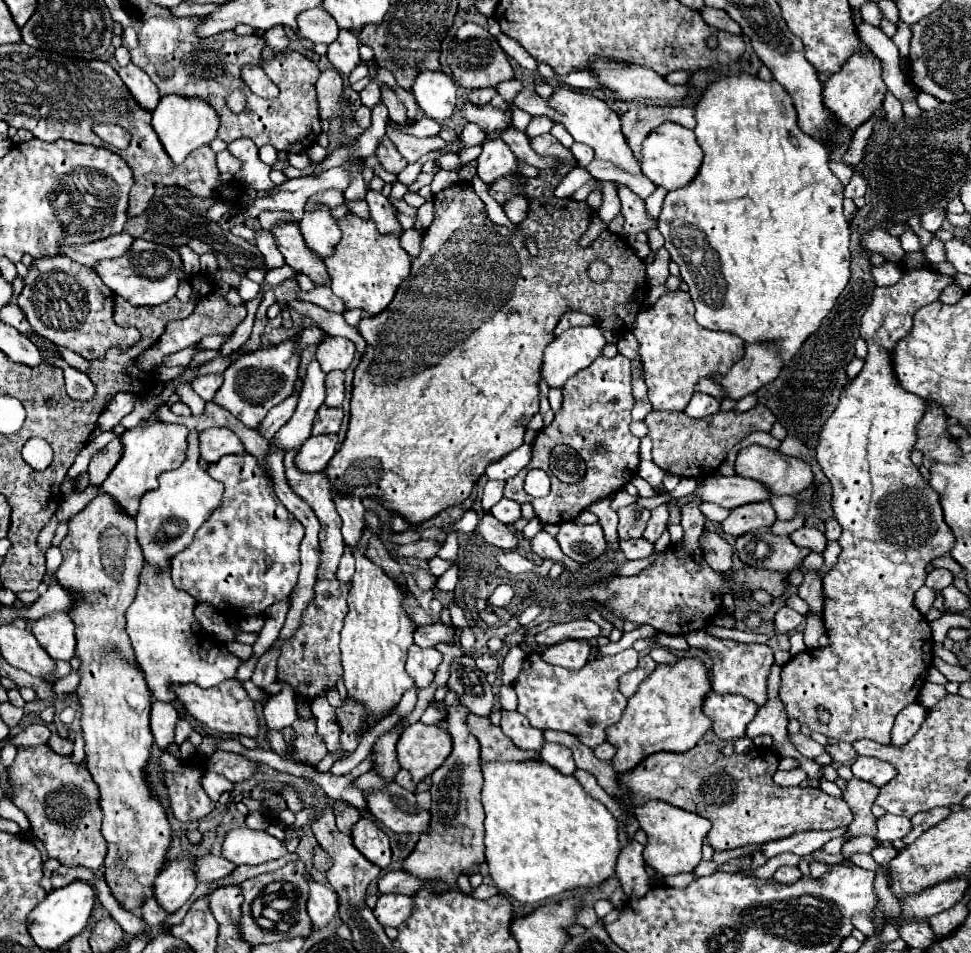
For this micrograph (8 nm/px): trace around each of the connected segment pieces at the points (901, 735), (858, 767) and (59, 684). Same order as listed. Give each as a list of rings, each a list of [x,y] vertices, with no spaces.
[[[919,702],[903,708],[903,712],[899,712],[899,716],[895,718],[895,726],[891,732],[891,746],[897,748],[905,746],[915,736],[915,732],[925,722],[925,718],[927,718],[927,710]]]
[[[857,756],[853,766],[853,776],[865,780],[865,782],[871,782],[875,786],[885,786],[887,782],[893,780],[893,776],[897,774],[897,770],[889,764],[889,762],[883,762],[883,760],[877,760],[877,758],[869,758],[869,756]]]
[[[71,672],[67,678],[57,680],[53,684],[53,692],[55,694],[69,694],[69,692],[73,692],[77,688],[77,684],[79,684],[79,672]]]

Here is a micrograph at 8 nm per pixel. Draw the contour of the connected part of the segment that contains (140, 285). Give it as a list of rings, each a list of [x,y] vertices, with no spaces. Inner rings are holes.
[[[133,240],[127,254],[123,254],[121,258],[101,260],[99,264],[93,266],[93,270],[99,274],[103,284],[107,284],[107,288],[111,288],[117,296],[131,302],[131,306],[157,306],[157,304],[163,304],[163,302],[171,300],[175,296],[175,292],[177,292],[177,286],[179,286],[177,268],[181,268],[181,258],[179,258],[179,254],[175,250],[171,250],[167,246],[145,242],[145,240]],[[165,256],[167,256],[167,274],[163,278],[145,276],[143,268],[145,268],[147,260],[161,260]]]

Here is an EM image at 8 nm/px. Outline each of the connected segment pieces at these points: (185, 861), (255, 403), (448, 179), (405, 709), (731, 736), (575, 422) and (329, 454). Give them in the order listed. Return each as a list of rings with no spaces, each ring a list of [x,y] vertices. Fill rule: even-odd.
[[[183,854],[157,876],[153,884],[153,898],[165,912],[173,914],[195,892],[197,880],[193,872],[193,860],[195,858],[191,854]]]
[[[309,326],[301,332],[301,340],[299,340],[299,348],[297,344],[289,338],[287,342],[275,344],[273,348],[265,348],[265,350],[257,350],[251,354],[241,356],[237,362],[233,362],[225,372],[223,372],[223,386],[219,388],[219,392],[215,394],[213,402],[227,408],[231,414],[235,414],[237,418],[265,418],[267,412],[277,406],[279,402],[283,402],[287,396],[291,396],[291,388],[295,382],[295,372],[299,370],[299,358],[301,358],[301,350],[309,344],[319,344],[327,334],[323,330],[319,330],[317,326]]]
[[[441,169],[434,176],[432,183],[430,184],[433,194],[437,194],[441,190],[452,186],[459,182],[459,176],[456,172],[447,171]]]
[[[411,690],[411,692],[407,692],[407,694],[401,698],[397,710],[399,710],[401,714],[411,714],[415,702],[417,702],[417,690]]]
[[[707,692],[703,700],[703,714],[713,722],[711,730],[731,742],[745,736],[745,726],[755,718],[757,706],[737,694],[719,696],[717,692]]]
[[[617,354],[615,358],[599,356],[591,368],[577,372],[563,386],[563,404],[555,412],[555,418],[549,426],[539,430],[533,444],[533,458],[517,476],[509,478],[505,484],[505,498],[519,504],[533,504],[535,514],[543,524],[563,524],[577,518],[589,504],[601,500],[617,490],[621,490],[637,474],[639,466],[639,438],[629,432],[631,408],[631,360]],[[567,444],[579,452],[587,462],[587,474],[579,484],[563,484],[549,472],[549,454],[555,446]],[[529,470],[545,470],[551,478],[551,492],[545,498],[533,498],[523,490],[523,480]]]
[[[337,434],[311,436],[295,458],[295,466],[301,472],[323,472],[337,450]]]

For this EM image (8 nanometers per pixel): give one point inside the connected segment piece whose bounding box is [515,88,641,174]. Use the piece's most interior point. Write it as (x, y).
(589, 120)

